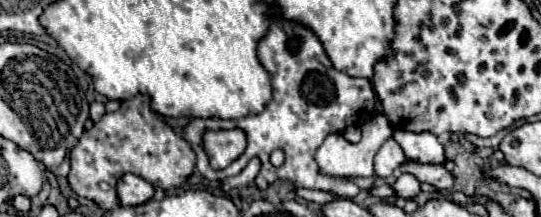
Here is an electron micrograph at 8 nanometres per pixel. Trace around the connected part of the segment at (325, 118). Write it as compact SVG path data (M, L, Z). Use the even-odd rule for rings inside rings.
M274 17L268 35L258 43L258 57L264 69L270 73L272 87L274 87L274 99L268 103L268 107L250 117L242 119L192 119L190 125L182 131L182 137L194 147L196 151L196 169L206 179L226 179L232 175L238 175L246 163L252 157L258 157L262 161L262 169L256 177L256 185L264 189L272 181L284 179L304 189L320 189L330 191L338 197L352 199L361 191L353 181L346 178L324 177L318 171L318 165L314 161L316 149L322 145L322 141L332 131L344 131L348 125L360 125L374 109L374 89L368 79L356 79L342 71L328 69L324 61L318 57L318 53L324 53L318 37L306 29L300 23L286 21L282 17ZM216 129L242 129L246 133L248 145L246 151L232 161L226 169L214 171L208 163L208 157L203 150L202 135L204 131L216 131ZM274 149L282 149L286 155L286 161L280 169L270 165L270 153Z

